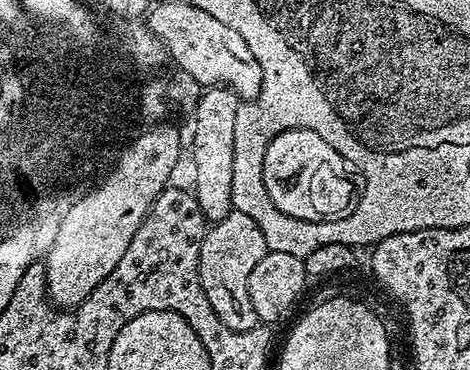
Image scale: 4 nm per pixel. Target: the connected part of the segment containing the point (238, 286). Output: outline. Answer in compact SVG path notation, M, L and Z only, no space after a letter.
M234 210L214 221L203 235L199 255L201 286L205 290L205 298L209 298L209 306L213 306L217 318L221 318L229 330L244 332L260 327L257 310L253 310L253 302L249 302L249 274L253 274L253 266L257 266L268 251L261 226L257 226L249 214Z

